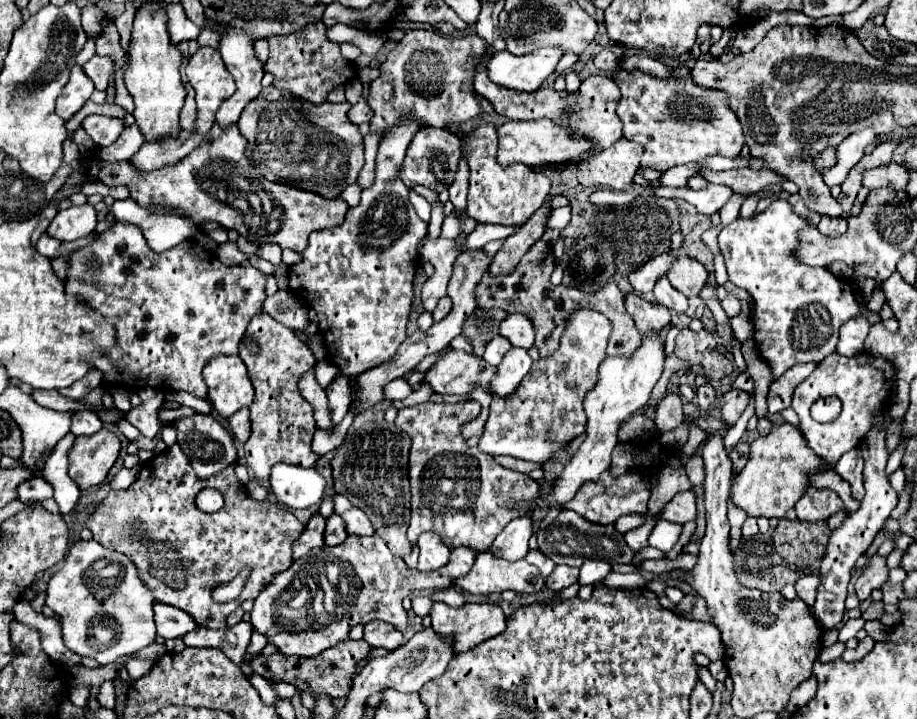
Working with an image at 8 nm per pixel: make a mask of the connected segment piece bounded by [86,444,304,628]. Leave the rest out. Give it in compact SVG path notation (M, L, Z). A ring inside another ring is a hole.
M178 444L146 460L140 466L138 480L132 482L130 488L118 492L110 490L110 494L104 498L100 508L88 518L86 526L94 534L96 542L100 542L108 550L116 550L128 556L136 564L140 578L152 590L154 600L160 600L162 604L172 604L188 612L196 620L196 624L204 624L208 628L224 628L228 614L234 612L240 606L240 602L248 598L256 598L258 592L270 582L270 578L276 572L282 572L292 564L292 544L304 530L304 524L292 512L276 506L270 500L254 502L252 498L248 498L246 488L240 486L232 468L230 472L222 472L208 480L200 480L194 474L188 458L184 456ZM202 488L216 488L222 492L224 506L218 512L206 514L196 508L194 498ZM248 566L250 566L250 576L246 578L242 594L230 604L216 604L210 596L214 586L220 580L230 582Z

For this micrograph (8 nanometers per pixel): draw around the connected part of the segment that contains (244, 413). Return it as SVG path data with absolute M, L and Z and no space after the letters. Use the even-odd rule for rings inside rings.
M240 408L236 414L232 414L228 418L228 424L230 424L230 432L234 436L236 442L244 444L248 438L250 438L250 412L248 408Z

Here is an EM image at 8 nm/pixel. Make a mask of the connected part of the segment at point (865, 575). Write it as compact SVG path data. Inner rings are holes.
M878 554L872 556L870 562L868 562L868 566L856 578L856 584L854 584L856 596L860 600L866 600L874 588L880 588L886 582L886 578L888 578L886 558L878 556Z

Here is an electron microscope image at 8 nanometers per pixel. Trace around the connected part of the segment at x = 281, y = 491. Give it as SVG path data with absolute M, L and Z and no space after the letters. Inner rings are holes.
M276 464L270 476L270 490L276 496L276 502L286 508L310 508L322 500L326 480L318 470Z

